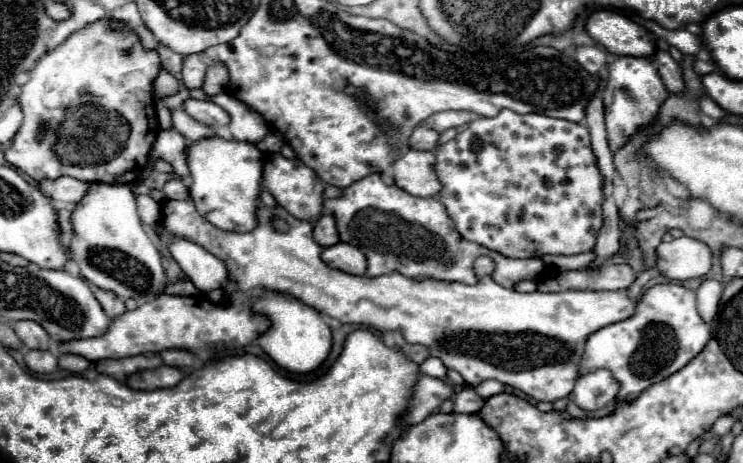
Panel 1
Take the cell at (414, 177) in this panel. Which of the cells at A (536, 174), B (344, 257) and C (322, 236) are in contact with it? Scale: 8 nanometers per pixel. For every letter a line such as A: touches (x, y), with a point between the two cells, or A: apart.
A: touches (437, 174)
B: apart
C: apart

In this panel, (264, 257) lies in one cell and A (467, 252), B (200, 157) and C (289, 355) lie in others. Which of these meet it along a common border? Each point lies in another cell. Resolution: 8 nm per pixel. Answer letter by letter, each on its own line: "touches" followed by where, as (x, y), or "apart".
A: touches (451, 281)
B: touches (221, 228)
C: touches (291, 297)

